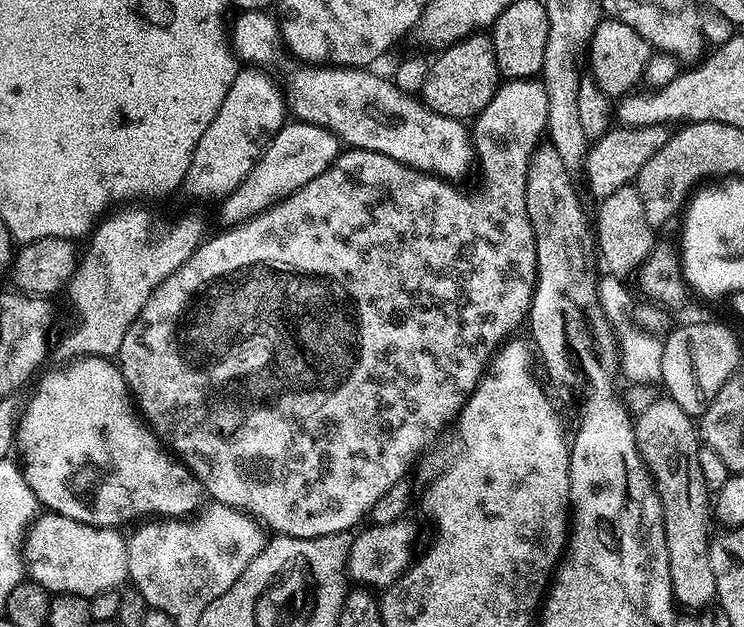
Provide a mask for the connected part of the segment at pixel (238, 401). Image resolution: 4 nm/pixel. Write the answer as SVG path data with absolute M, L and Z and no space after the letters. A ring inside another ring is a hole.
M529 78L527 80L508 80L501 83L496 89L494 98L479 116L475 117L470 128L470 135L474 145L474 156L478 161L478 172L484 175L484 189L477 196L466 197L458 192L457 187L449 186L439 176L427 172L418 172L415 168L407 168L402 162L390 158L386 154L378 154L361 148L348 148L341 151L340 155L326 171L318 174L306 186L302 186L294 194L290 194L278 204L265 210L261 216L255 216L245 224L237 225L235 228L221 231L222 234L205 239L190 254L190 258L172 276L165 278L152 293L152 297L146 302L146 306L140 312L136 323L126 330L126 338L122 338L122 346L118 353L118 367L123 374L128 390L134 397L135 407L139 415L146 421L147 427L151 428L160 437L160 443L168 446L175 453L181 464L196 475L196 481L200 483L205 493L212 495L211 499L217 504L225 504L231 508L239 508L250 516L256 517L267 529L282 536L293 536L294 538L318 538L319 535L334 534L335 532L346 532L355 529L360 519L367 517L372 511L374 502L394 486L394 482L405 479L409 474L408 467L439 438L448 423L455 421L464 408L465 402L472 397L472 391L478 386L478 382L488 370L494 353L513 335L512 332L519 324L525 323L528 310L532 306L532 293L536 290L536 239L534 230L530 226L530 218L526 214L526 170L528 159L532 151L545 135L548 127L548 95L543 83L539 79Z

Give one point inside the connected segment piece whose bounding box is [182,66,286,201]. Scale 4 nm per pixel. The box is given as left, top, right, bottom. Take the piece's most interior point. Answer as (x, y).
(253, 111)

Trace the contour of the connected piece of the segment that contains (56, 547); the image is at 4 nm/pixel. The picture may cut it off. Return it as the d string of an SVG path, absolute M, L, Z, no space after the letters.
M45 511L32 521L22 545L22 559L26 565L27 575L35 584L41 584L46 591L53 594L65 592L91 598L100 592L119 589L128 580L126 540L123 535L120 537L120 534L114 528L95 528L78 522L74 518L66 518L59 516L56 512Z

